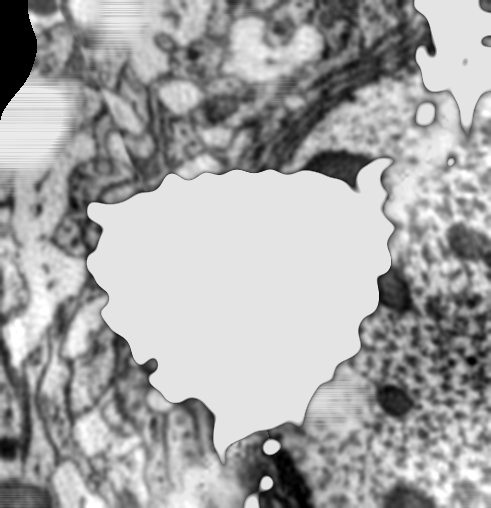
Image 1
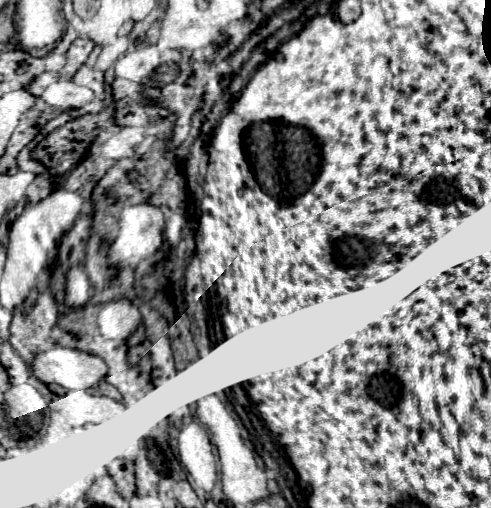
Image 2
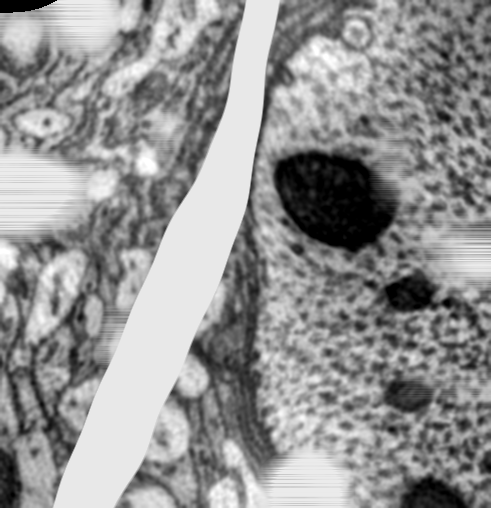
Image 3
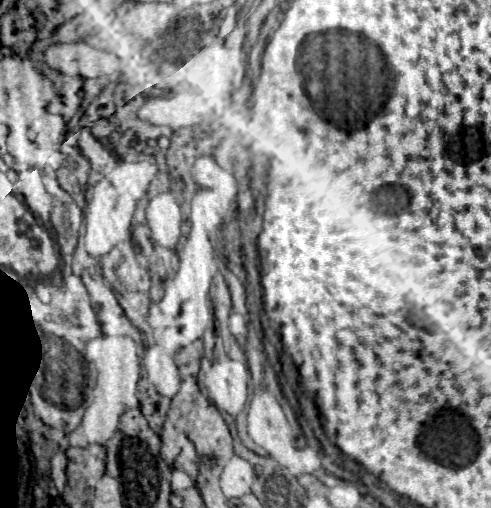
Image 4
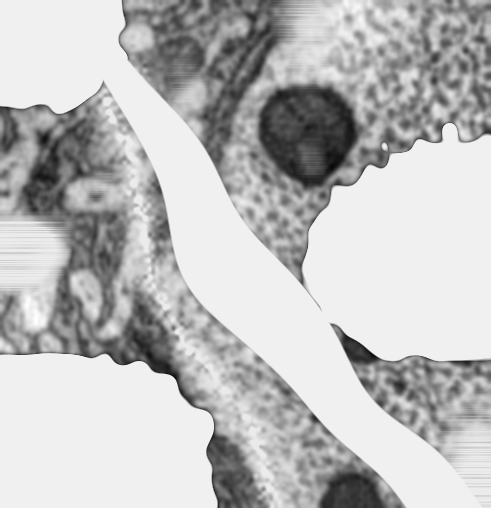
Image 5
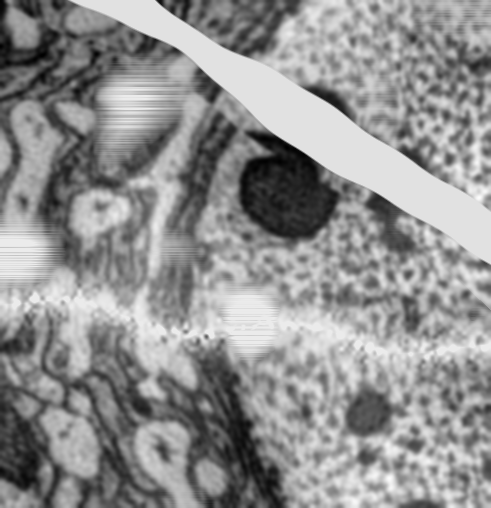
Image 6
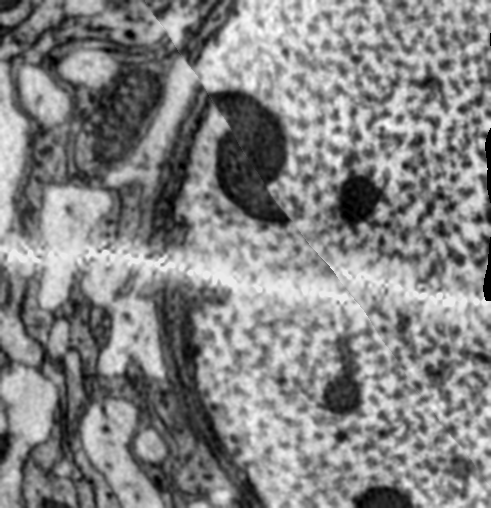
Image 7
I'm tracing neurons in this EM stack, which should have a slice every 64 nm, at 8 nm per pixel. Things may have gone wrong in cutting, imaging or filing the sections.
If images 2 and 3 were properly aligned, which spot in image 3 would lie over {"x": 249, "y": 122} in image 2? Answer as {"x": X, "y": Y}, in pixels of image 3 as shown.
{"x": 284, "y": 166}

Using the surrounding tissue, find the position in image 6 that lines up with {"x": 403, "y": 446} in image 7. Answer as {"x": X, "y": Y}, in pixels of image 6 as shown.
{"x": 431, "y": 454}

